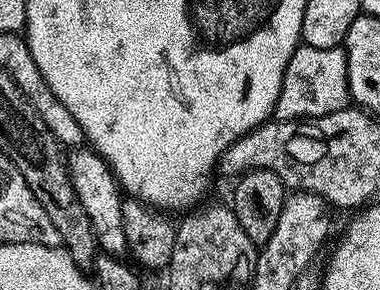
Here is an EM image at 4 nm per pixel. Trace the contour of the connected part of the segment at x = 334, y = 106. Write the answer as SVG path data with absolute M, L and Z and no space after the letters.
M302 43L291 55L291 63L287 63L283 85L279 87L275 117L279 121L302 121L305 117L322 117L346 108L350 101L344 48L324 49Z

